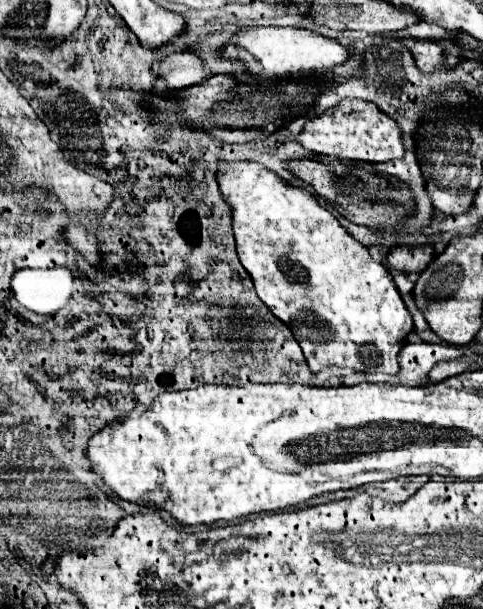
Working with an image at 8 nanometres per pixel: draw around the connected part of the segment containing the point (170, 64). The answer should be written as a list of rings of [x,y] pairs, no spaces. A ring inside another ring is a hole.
[[[173,52],[165,56],[161,64],[157,64],[157,74],[175,90],[201,84],[207,78],[201,58],[191,52]]]

